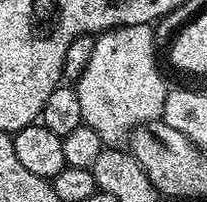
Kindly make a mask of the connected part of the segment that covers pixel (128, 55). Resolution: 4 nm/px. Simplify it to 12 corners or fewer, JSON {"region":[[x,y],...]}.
{"region":[[154,30],[103,31],[76,81],[83,124],[121,144],[161,116]]}

